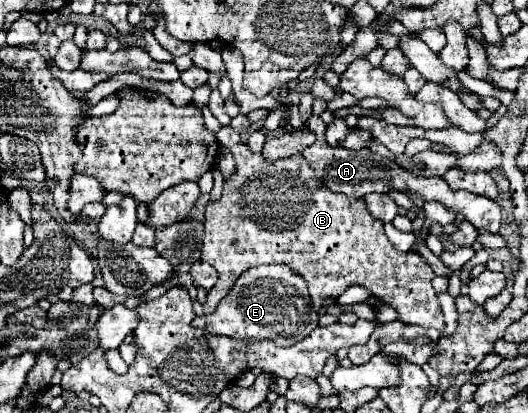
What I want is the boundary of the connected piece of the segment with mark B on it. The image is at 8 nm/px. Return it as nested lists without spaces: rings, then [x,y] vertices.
[[[250,152],[250,156],[234,158],[236,170],[224,182],[222,198],[208,202],[206,220],[203,221],[202,260],[218,270],[218,282],[214,288],[208,290],[206,302],[202,304],[204,314],[214,312],[218,302],[228,294],[234,280],[244,270],[262,264],[288,264],[296,274],[306,280],[312,308],[316,312],[322,308],[326,296],[340,296],[348,286],[360,284],[368,288],[374,296],[382,298],[384,304],[392,306],[402,322],[444,330],[444,316],[436,292],[430,284],[430,280],[434,278],[432,268],[418,254],[402,254],[390,244],[384,234],[382,220],[376,220],[368,212],[364,198],[350,198],[344,194],[330,192],[330,188],[322,186],[322,182],[314,178],[314,170],[310,170],[310,164],[306,164],[306,158],[302,158],[302,154],[294,154],[276,162],[266,160],[260,152]]]

